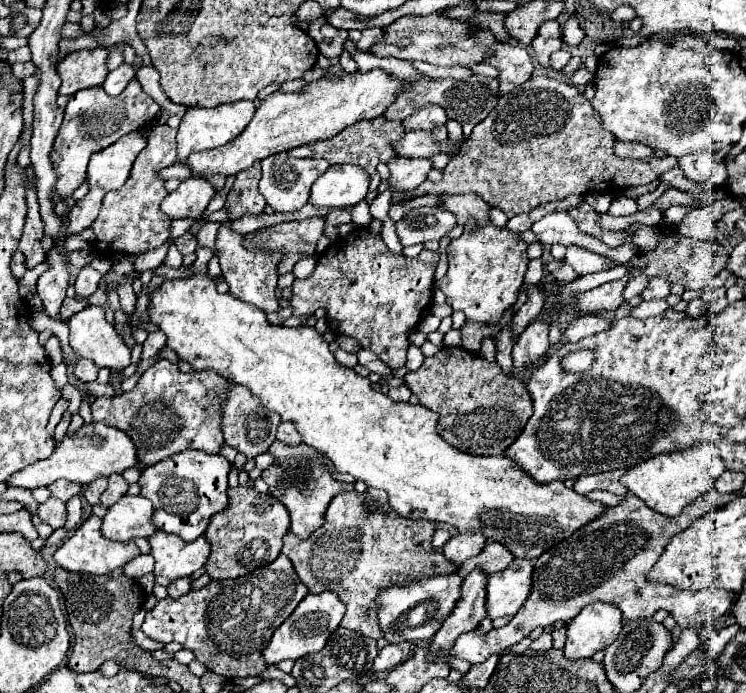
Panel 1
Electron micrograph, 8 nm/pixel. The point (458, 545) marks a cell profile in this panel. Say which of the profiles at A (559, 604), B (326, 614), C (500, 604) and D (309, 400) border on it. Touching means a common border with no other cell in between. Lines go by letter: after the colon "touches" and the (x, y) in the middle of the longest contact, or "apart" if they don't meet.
A: apart
B: apart
C: apart
D: touches (476, 530)

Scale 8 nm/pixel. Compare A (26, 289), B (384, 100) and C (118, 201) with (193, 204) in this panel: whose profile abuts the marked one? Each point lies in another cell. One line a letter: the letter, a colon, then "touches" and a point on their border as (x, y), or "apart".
A: apart
B: touches (199, 177)
C: touches (161, 208)

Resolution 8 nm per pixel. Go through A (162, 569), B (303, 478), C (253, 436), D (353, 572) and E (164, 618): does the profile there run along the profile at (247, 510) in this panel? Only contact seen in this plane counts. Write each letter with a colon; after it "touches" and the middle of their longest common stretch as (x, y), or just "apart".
A: touches (209, 549)
B: touches (282, 506)
C: apart
D: touches (282, 542)
E: touches (247, 573)

